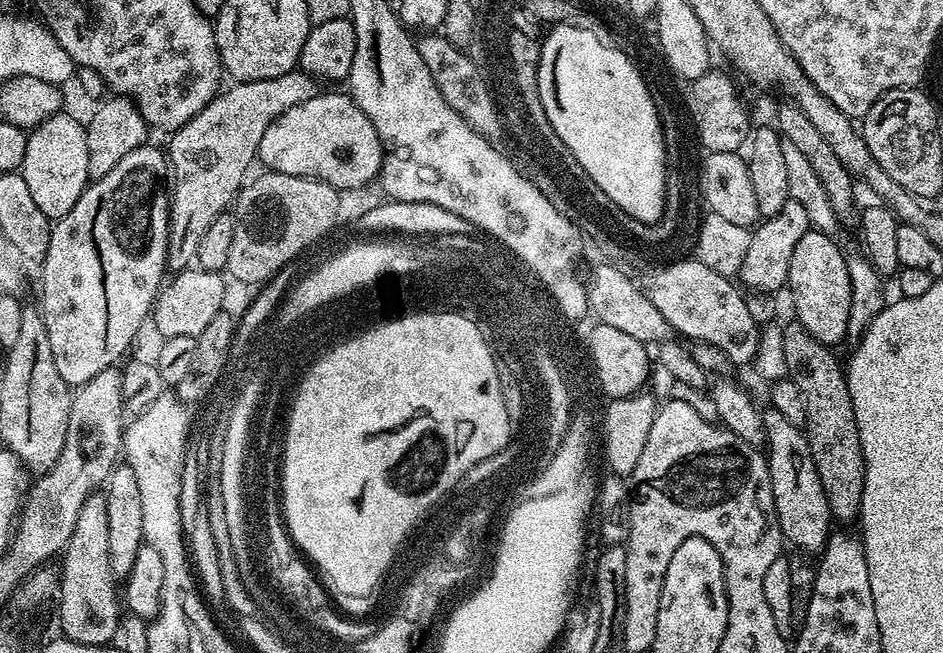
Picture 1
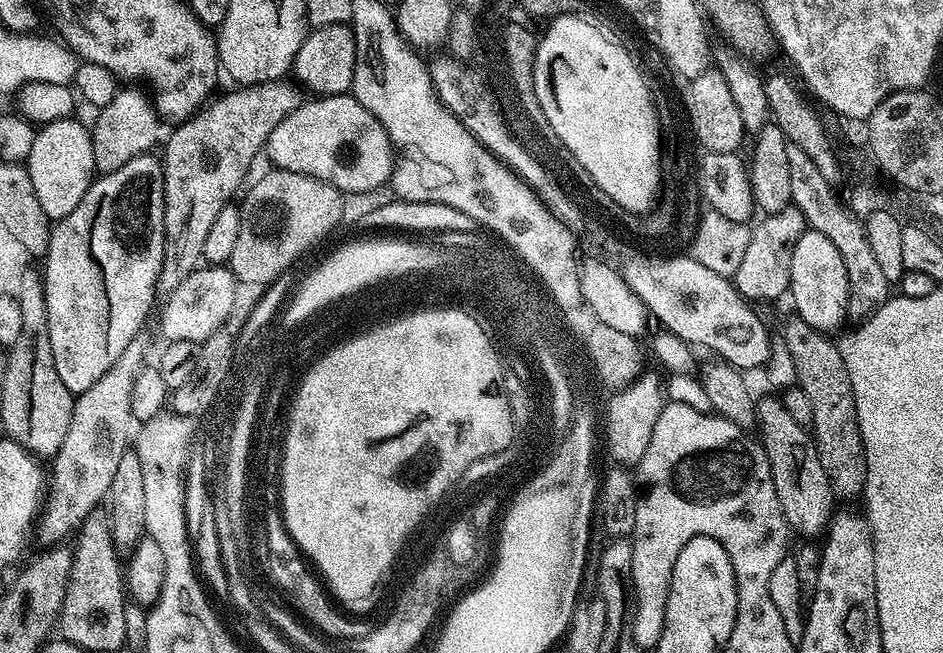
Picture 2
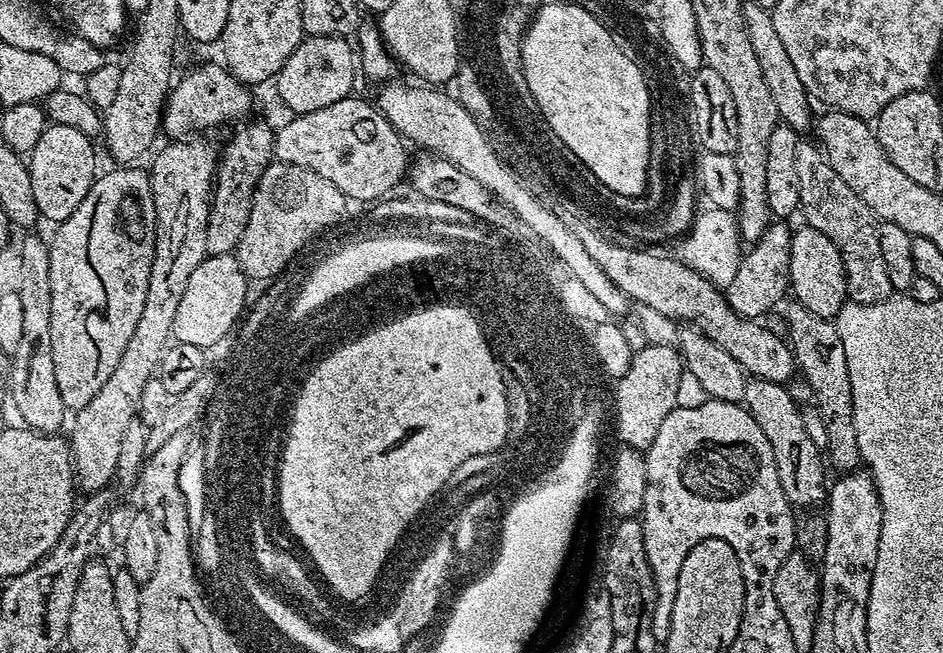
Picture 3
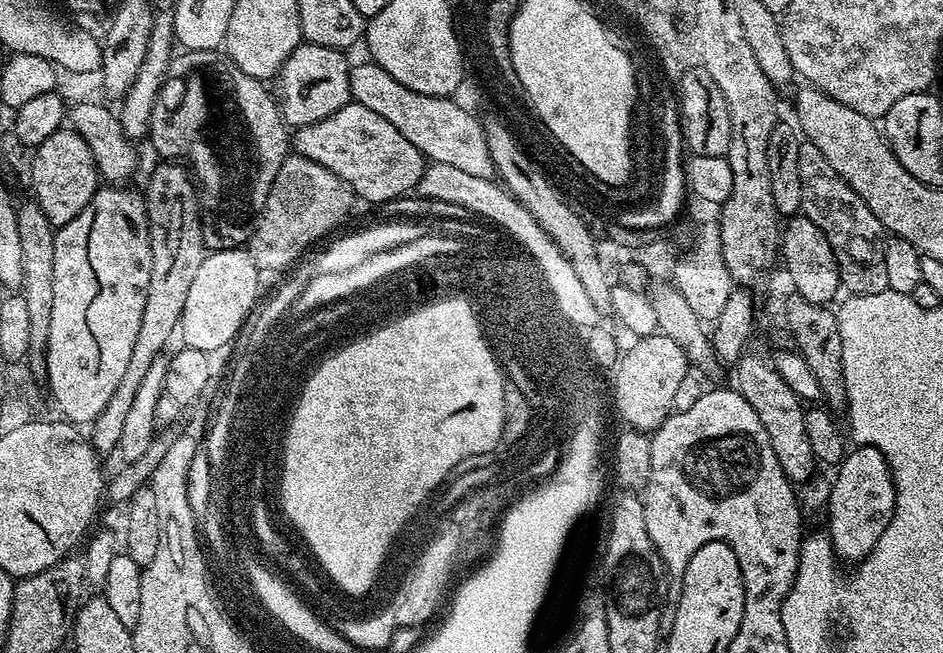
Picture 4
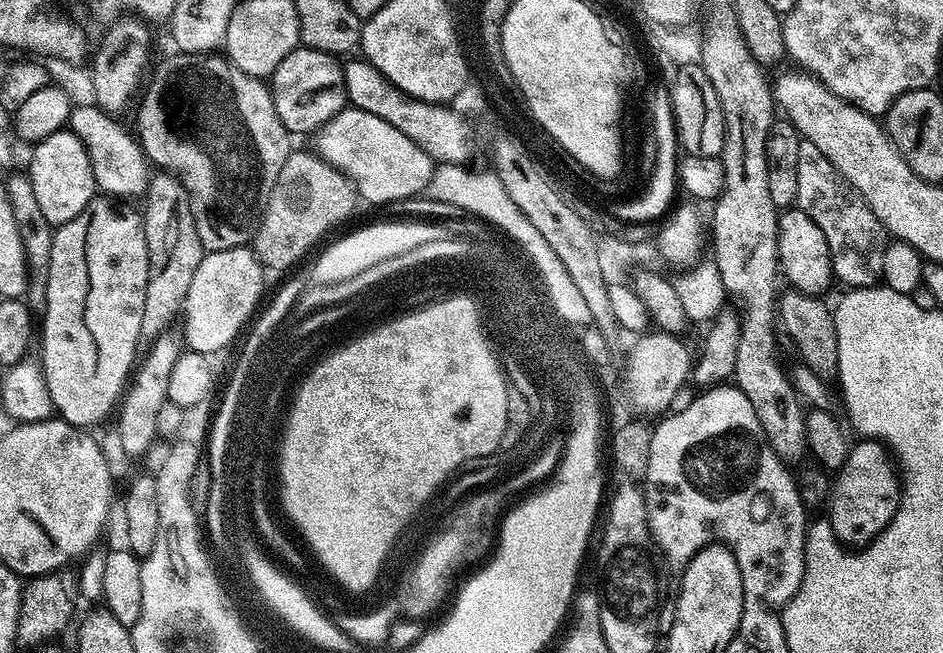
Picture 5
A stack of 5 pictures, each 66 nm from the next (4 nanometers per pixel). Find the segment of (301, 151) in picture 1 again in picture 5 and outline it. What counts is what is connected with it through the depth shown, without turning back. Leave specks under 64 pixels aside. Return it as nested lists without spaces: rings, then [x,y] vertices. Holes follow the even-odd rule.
[[[345,106],[338,115],[330,118],[330,122],[326,122],[319,128],[316,138],[317,146],[315,147],[319,155],[352,181],[361,201],[369,200],[372,204],[383,206],[395,200],[419,196],[427,189],[432,177],[434,161],[426,154],[426,151],[402,134],[401,130],[396,130],[394,126],[390,126],[388,122],[384,122],[375,114],[367,113],[366,110]]]

